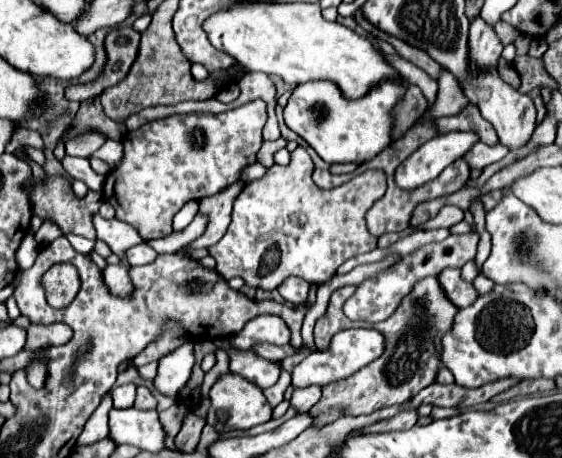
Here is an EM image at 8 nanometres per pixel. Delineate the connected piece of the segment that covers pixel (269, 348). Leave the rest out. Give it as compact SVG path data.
M259 343L255 349L253 349L257 355L269 359L269 361L283 361L285 357L291 357L291 355L297 355L301 349L293 349L291 345L285 345L285 347L277 347L277 345L269 345L269 343Z

